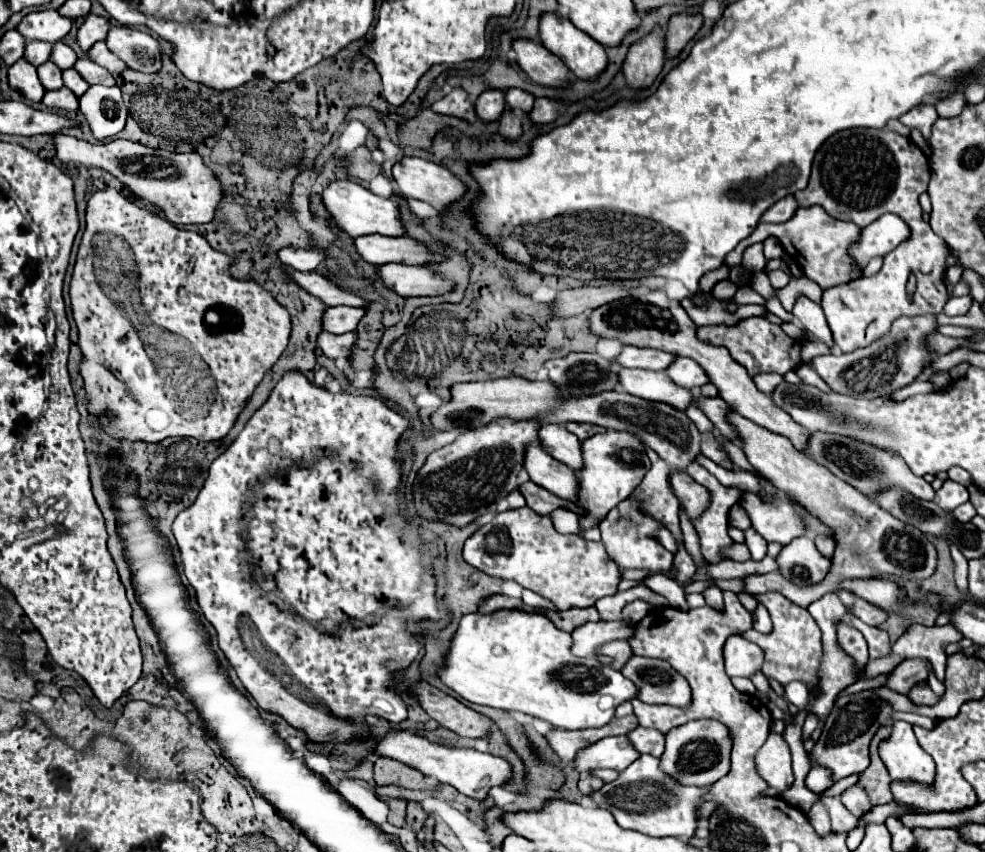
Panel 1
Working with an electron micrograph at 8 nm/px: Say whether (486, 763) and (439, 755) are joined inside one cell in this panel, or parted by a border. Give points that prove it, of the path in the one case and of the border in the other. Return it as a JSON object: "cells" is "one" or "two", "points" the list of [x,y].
{"cells":"one","points":[[463,759]]}

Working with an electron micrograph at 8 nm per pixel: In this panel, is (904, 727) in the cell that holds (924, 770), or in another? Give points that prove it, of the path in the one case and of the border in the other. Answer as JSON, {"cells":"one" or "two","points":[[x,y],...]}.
{"cells":"one","points":[[921,762],[908,729]]}

